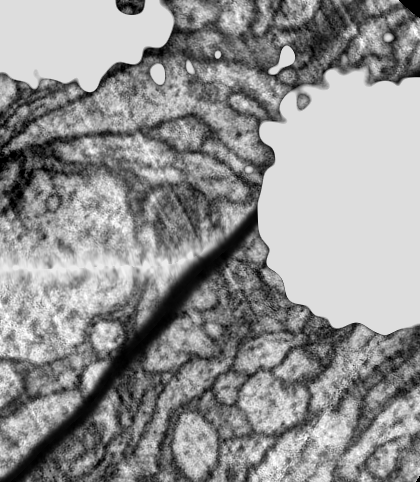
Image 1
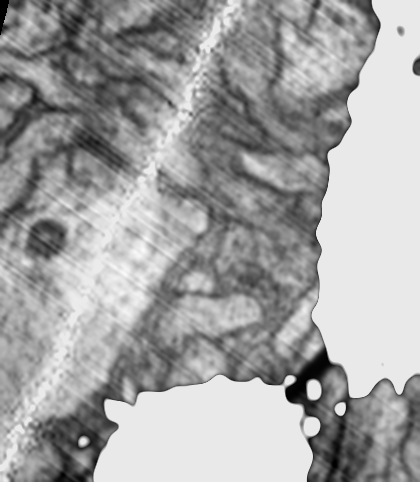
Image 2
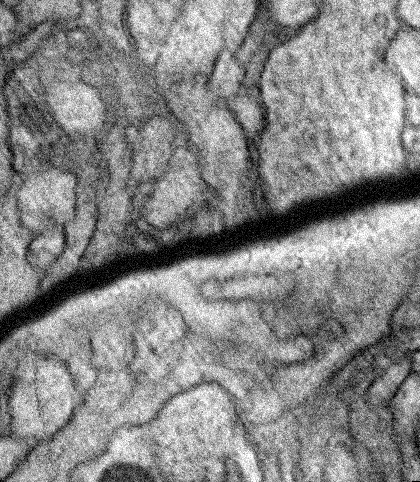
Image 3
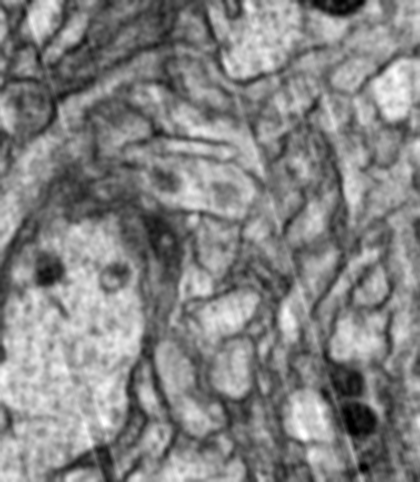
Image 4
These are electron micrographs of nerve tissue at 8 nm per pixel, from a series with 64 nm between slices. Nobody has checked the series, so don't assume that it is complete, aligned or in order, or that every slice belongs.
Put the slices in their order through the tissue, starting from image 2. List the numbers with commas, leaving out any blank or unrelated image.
2, 4, 3, 1

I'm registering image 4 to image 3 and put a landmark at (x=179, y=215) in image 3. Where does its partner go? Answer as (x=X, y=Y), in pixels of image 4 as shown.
(x=229, y=297)

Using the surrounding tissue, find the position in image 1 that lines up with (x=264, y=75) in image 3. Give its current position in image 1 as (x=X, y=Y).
(x=61, y=352)

